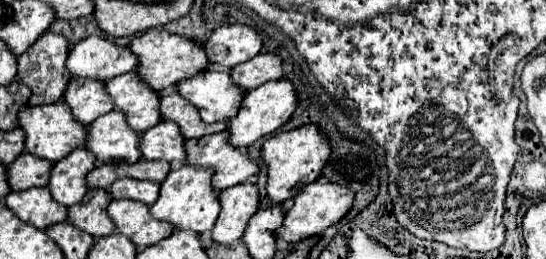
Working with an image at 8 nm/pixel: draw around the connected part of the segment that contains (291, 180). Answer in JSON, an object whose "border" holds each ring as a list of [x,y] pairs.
{"border":[[[305,124],[301,128],[281,132],[269,138],[261,154],[263,154],[263,162],[269,168],[267,194],[273,202],[283,204],[287,198],[293,198],[299,192],[299,188],[315,182],[321,176],[323,166],[327,164],[327,156],[331,156],[331,144],[329,138],[315,124]]]}

